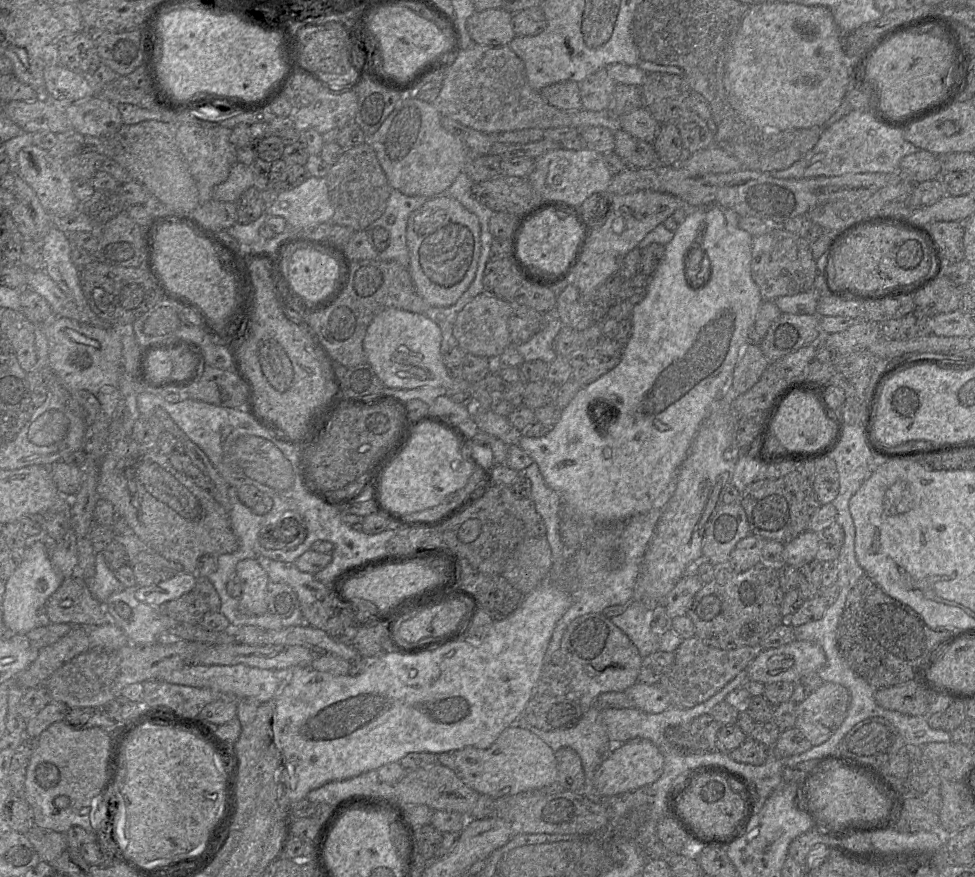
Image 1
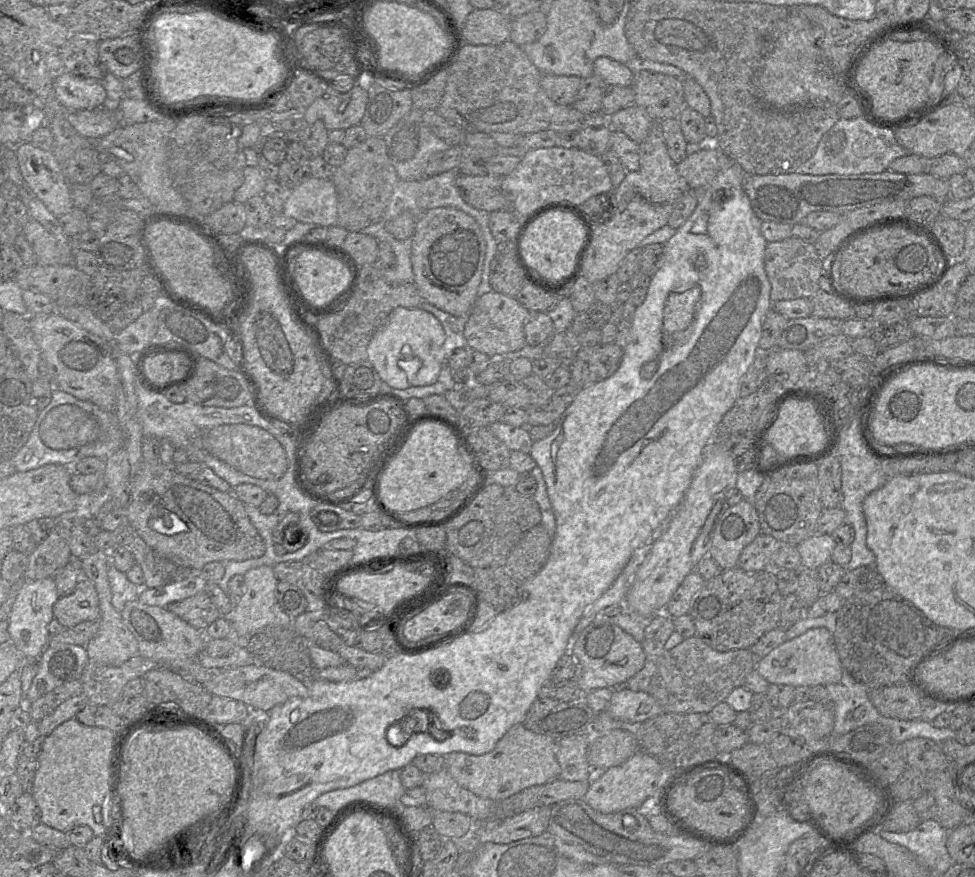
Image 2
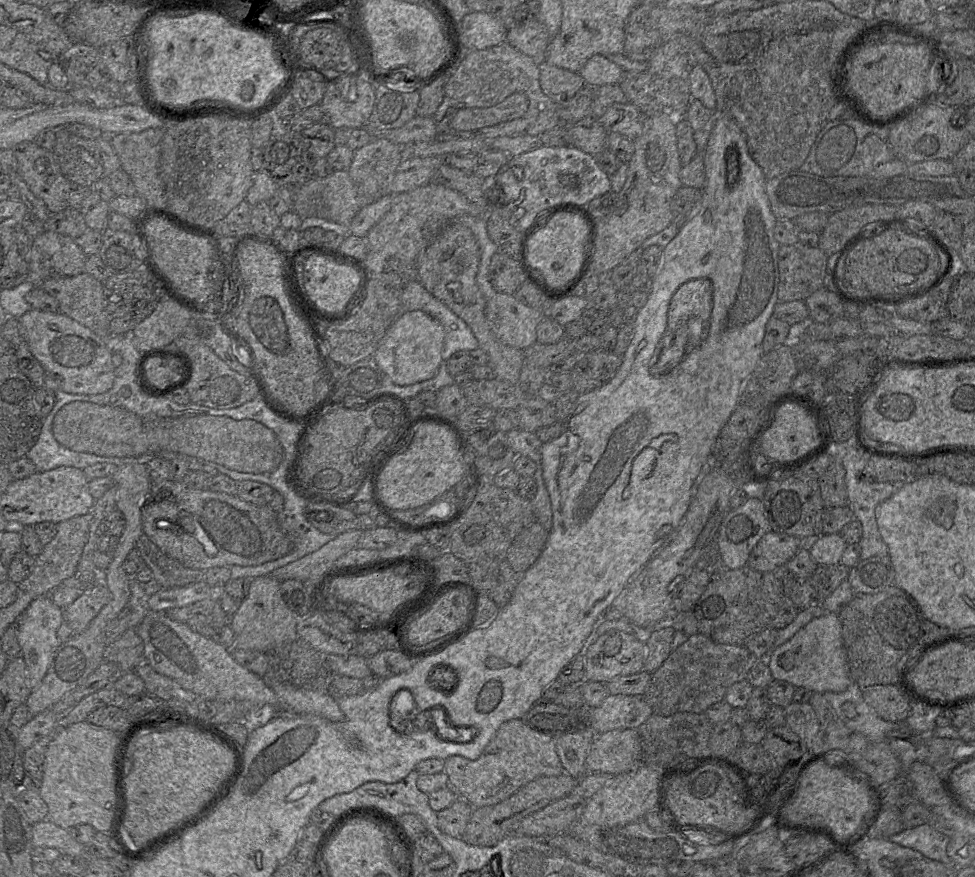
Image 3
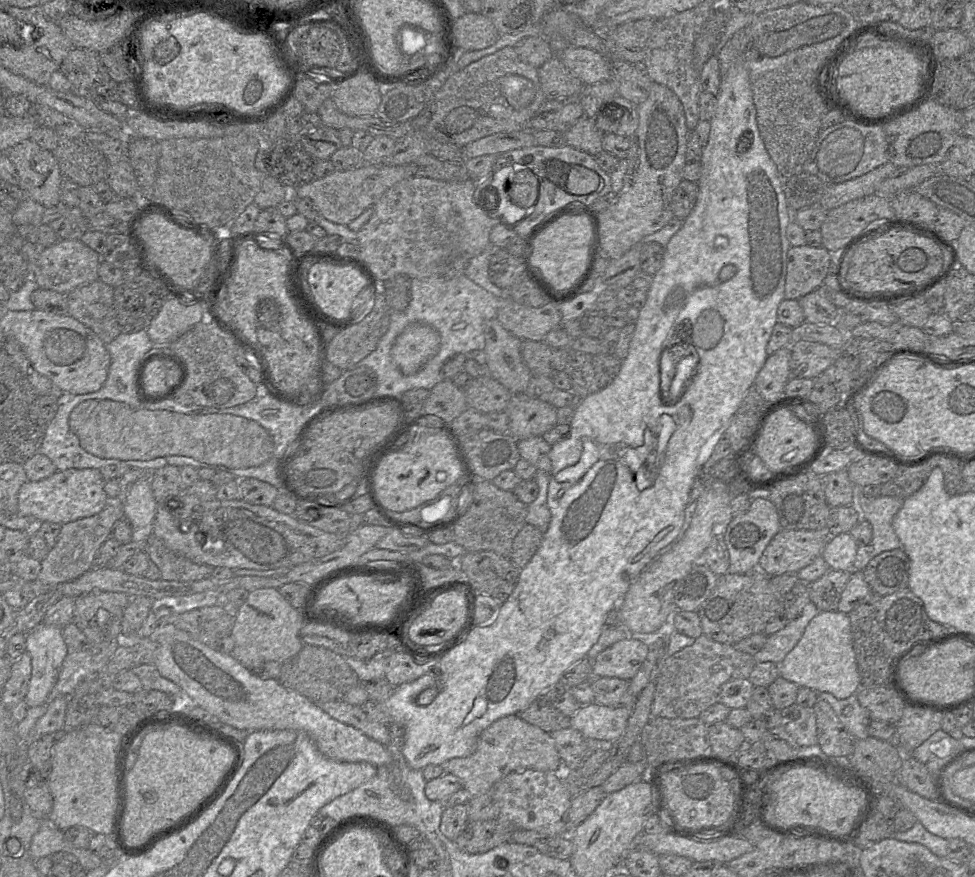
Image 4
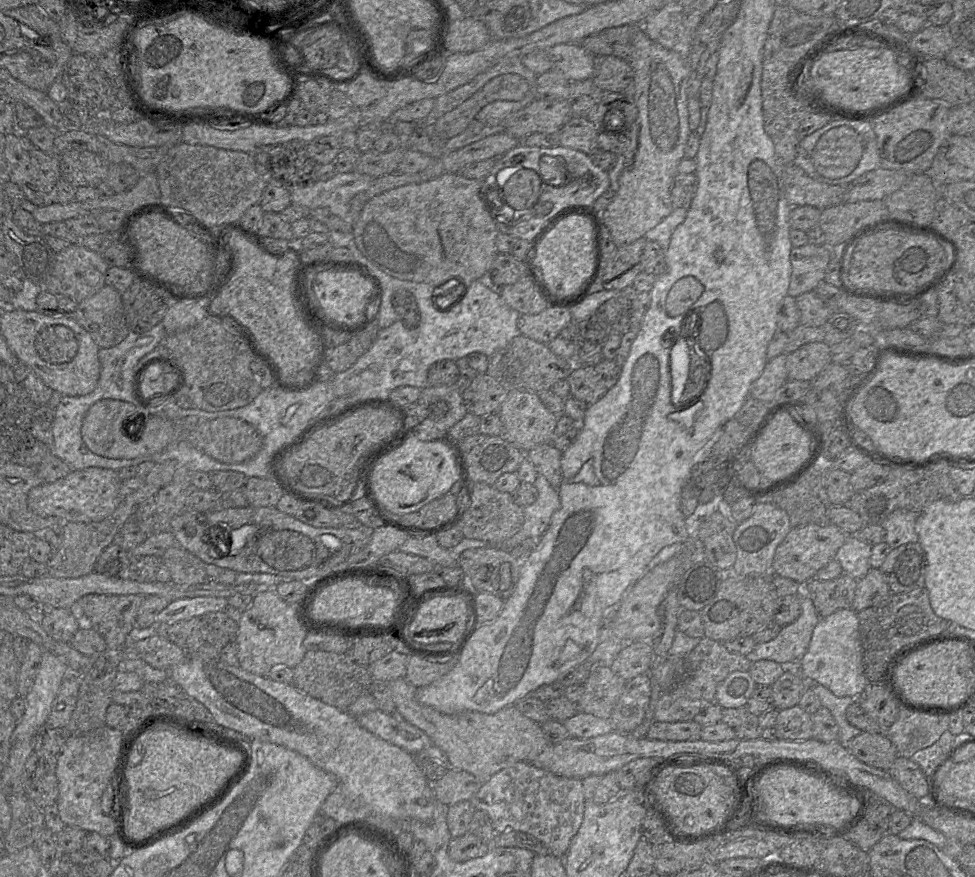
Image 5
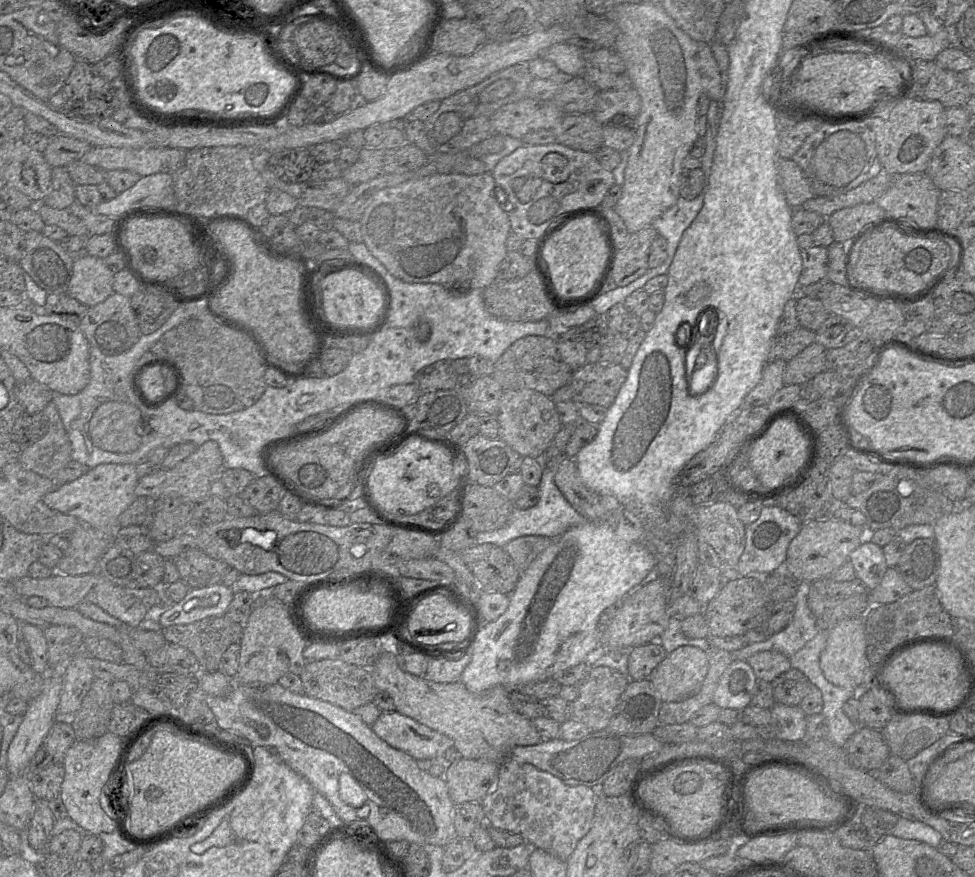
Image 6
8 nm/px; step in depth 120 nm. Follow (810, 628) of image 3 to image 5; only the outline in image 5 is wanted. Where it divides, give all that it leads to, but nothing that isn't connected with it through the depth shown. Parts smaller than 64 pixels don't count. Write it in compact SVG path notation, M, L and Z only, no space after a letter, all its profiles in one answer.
M840 609L820 618L809 647L800 660L800 674L807 681L823 685L837 697L858 697L868 685L868 679L864 674L859 619L855 610Z

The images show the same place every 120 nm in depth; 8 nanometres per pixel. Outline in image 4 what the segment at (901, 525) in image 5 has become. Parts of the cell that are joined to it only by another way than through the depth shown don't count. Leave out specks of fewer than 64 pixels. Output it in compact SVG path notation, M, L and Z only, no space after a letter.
M856 489L856 507L871 524L873 537L871 545L876 555L901 548L892 522L903 505L904 499L893 496L872 497Z

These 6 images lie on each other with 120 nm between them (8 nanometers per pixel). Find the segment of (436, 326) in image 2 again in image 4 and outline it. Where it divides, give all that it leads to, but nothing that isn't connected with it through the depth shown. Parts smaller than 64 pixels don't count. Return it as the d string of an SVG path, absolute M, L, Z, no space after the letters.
M413 323L396 338L391 356L404 375L413 375L439 352L440 343L441 336L435 328Z

